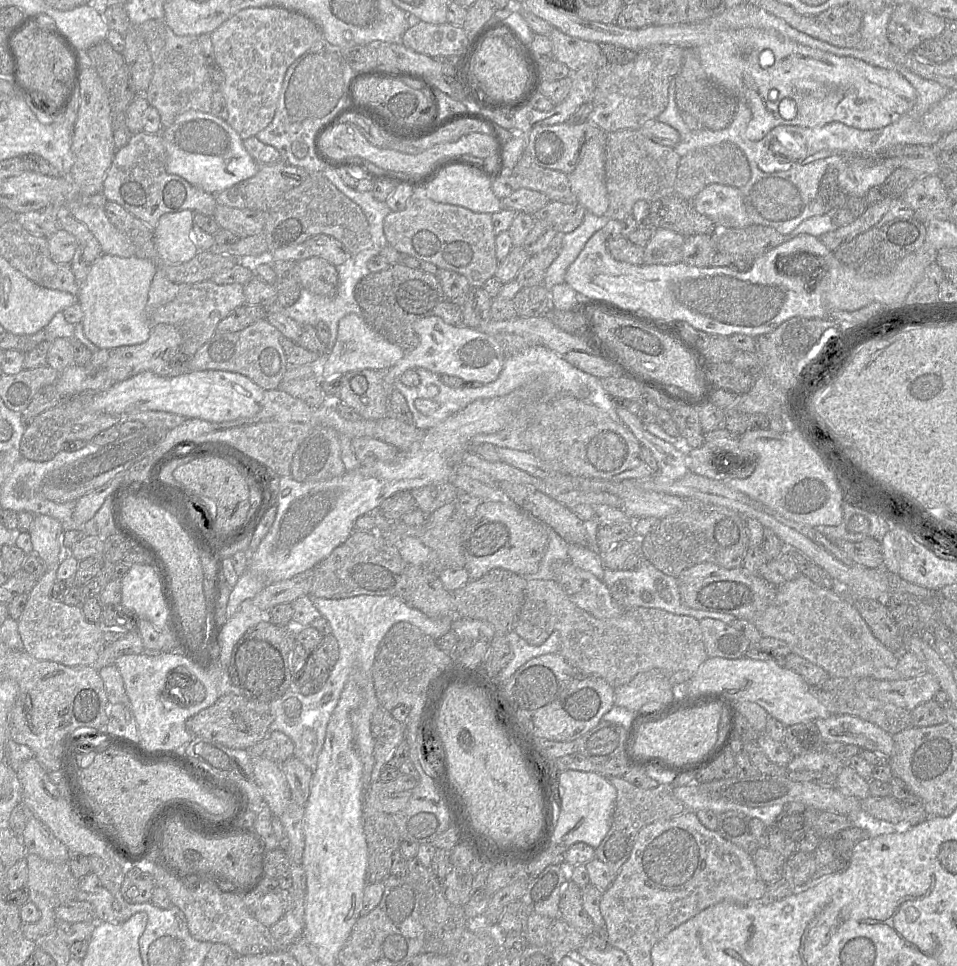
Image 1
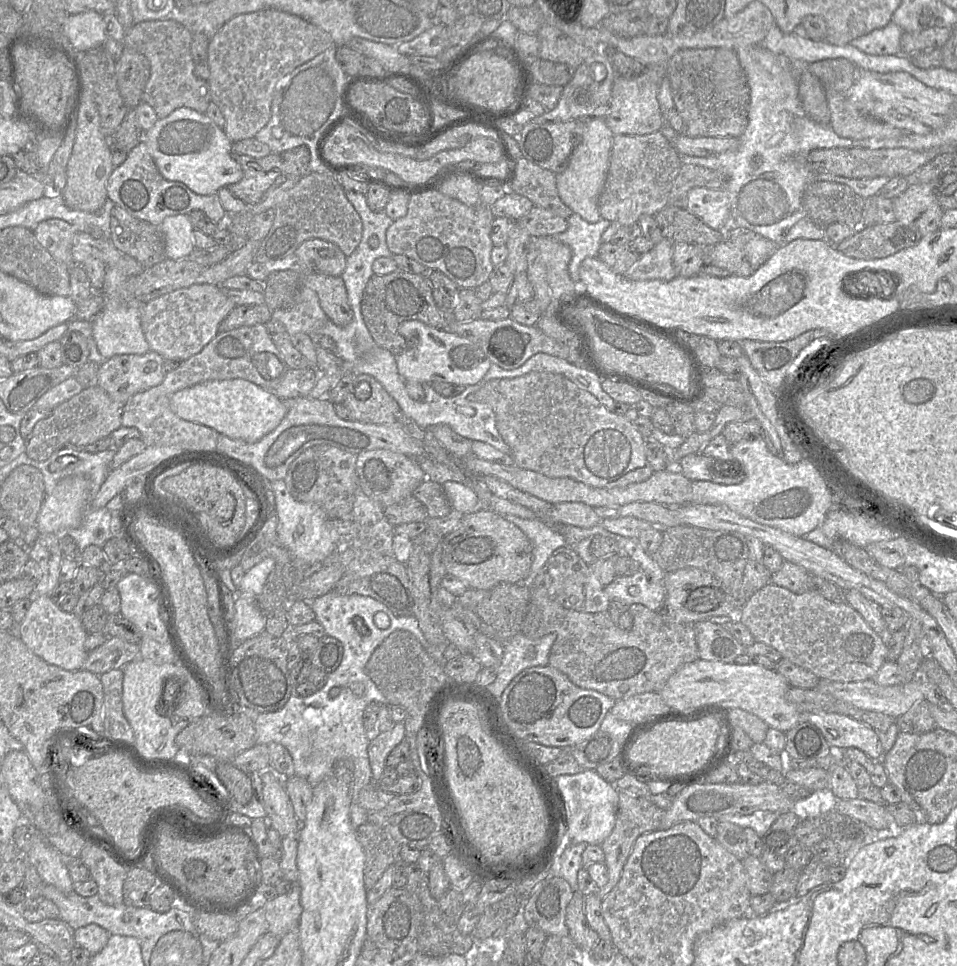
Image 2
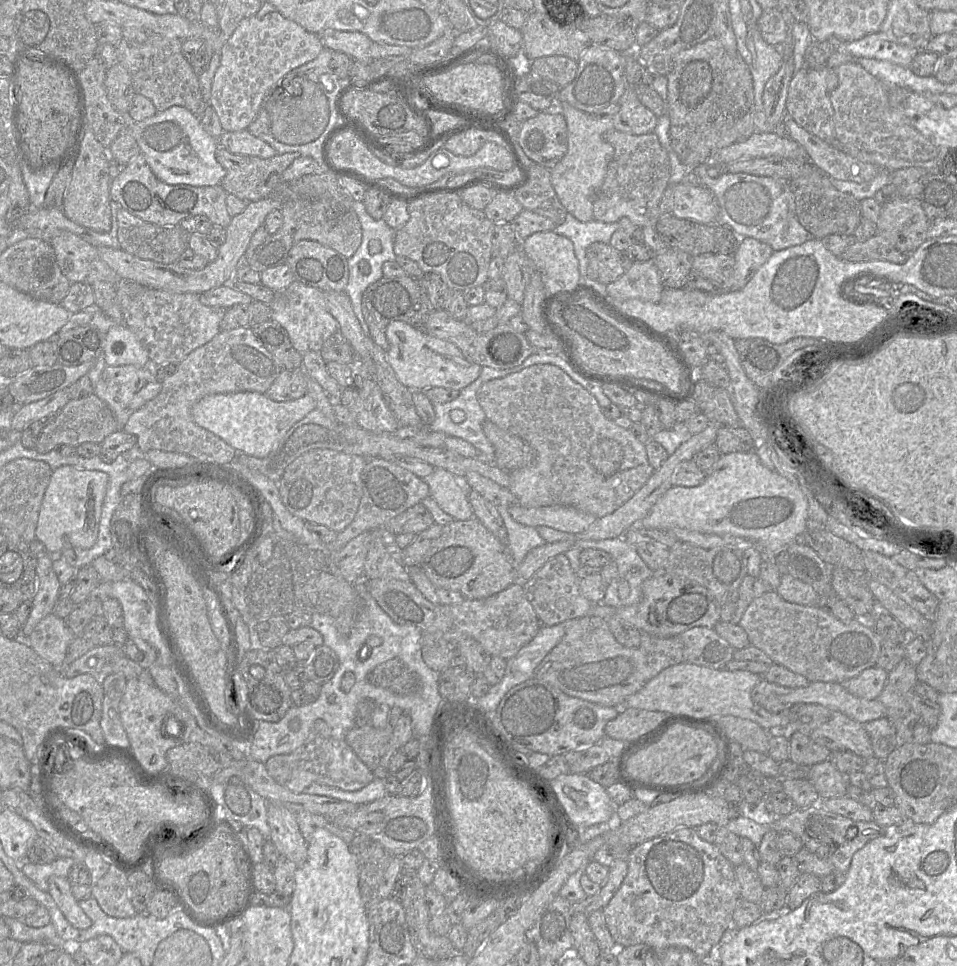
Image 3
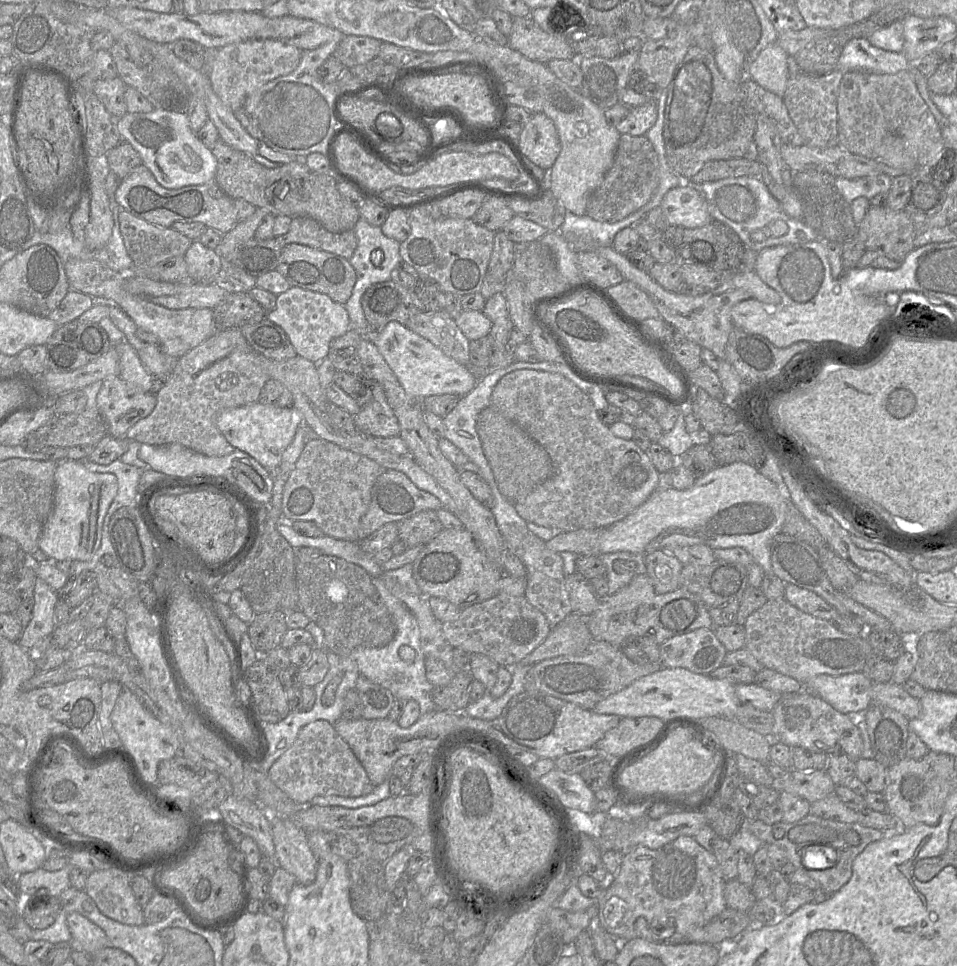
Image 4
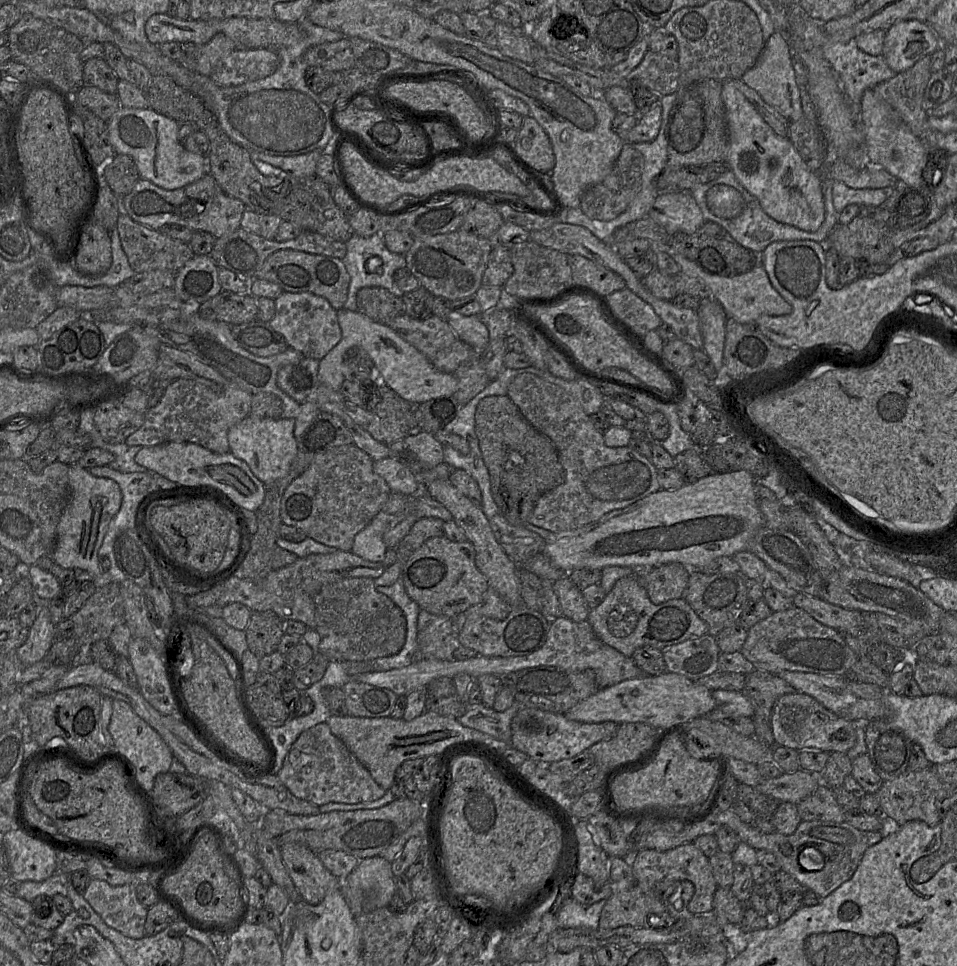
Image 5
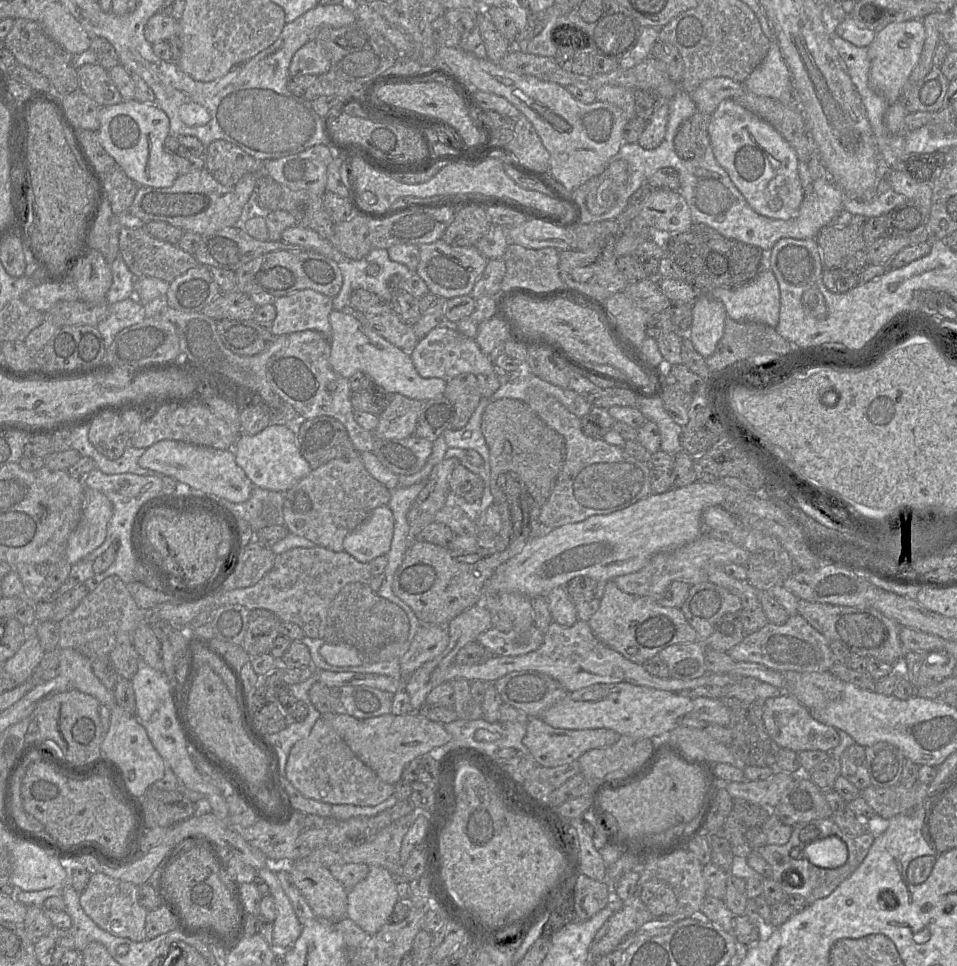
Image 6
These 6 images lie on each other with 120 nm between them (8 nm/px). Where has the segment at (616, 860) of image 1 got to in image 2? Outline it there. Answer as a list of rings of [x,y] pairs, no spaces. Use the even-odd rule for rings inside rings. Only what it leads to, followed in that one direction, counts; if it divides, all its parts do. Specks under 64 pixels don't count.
[[[619,792],[619,804],[614,828],[610,835],[603,841],[601,847],[605,854],[604,864],[608,871],[608,882],[597,891],[597,896],[602,900],[618,883],[624,865],[629,857],[637,838],[645,833],[660,829],[664,811],[645,797],[632,797]]]

